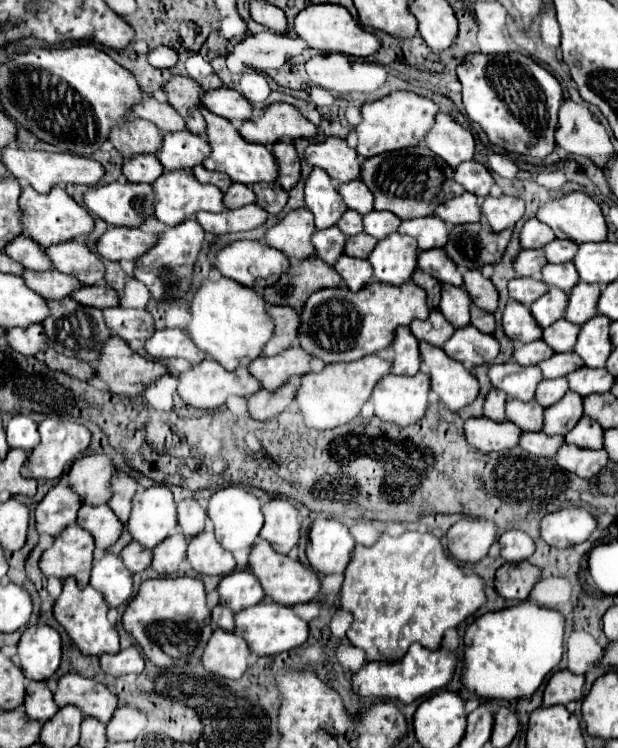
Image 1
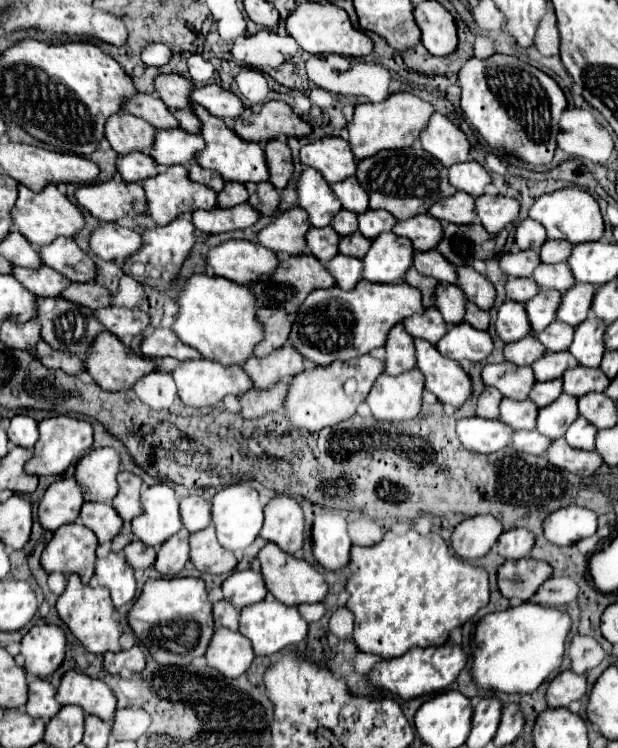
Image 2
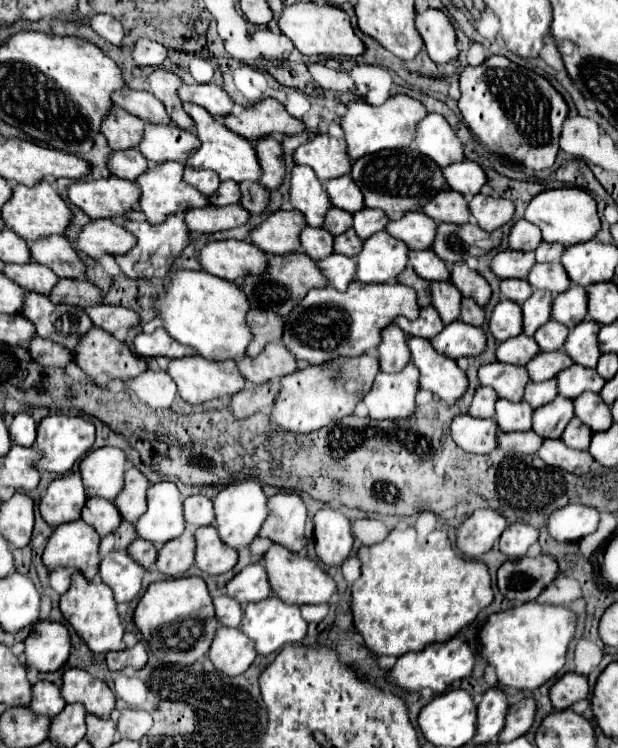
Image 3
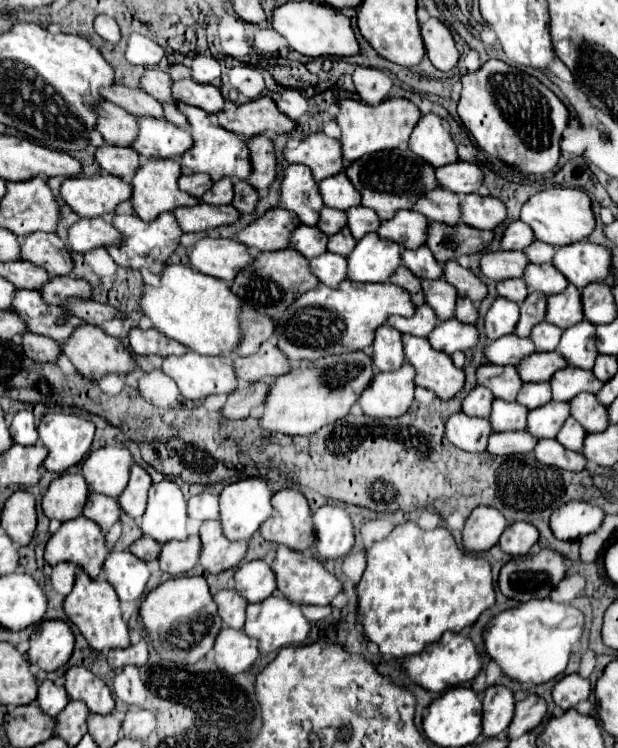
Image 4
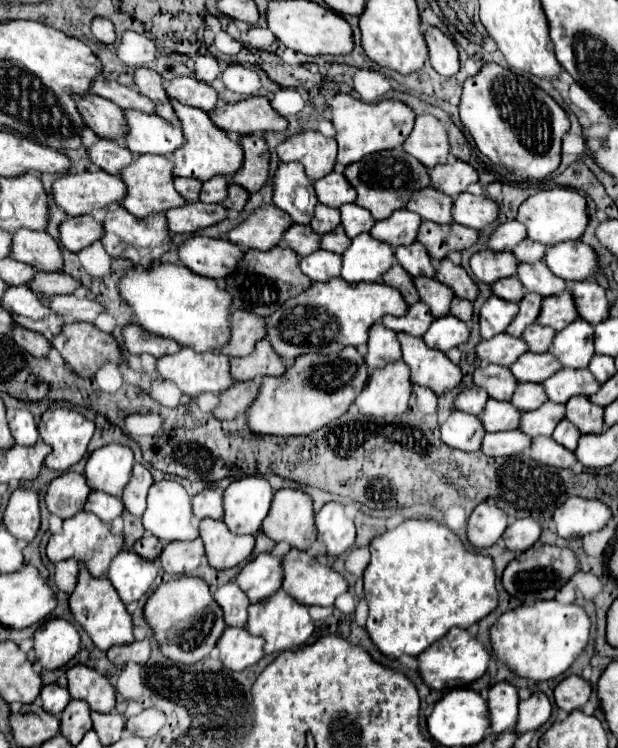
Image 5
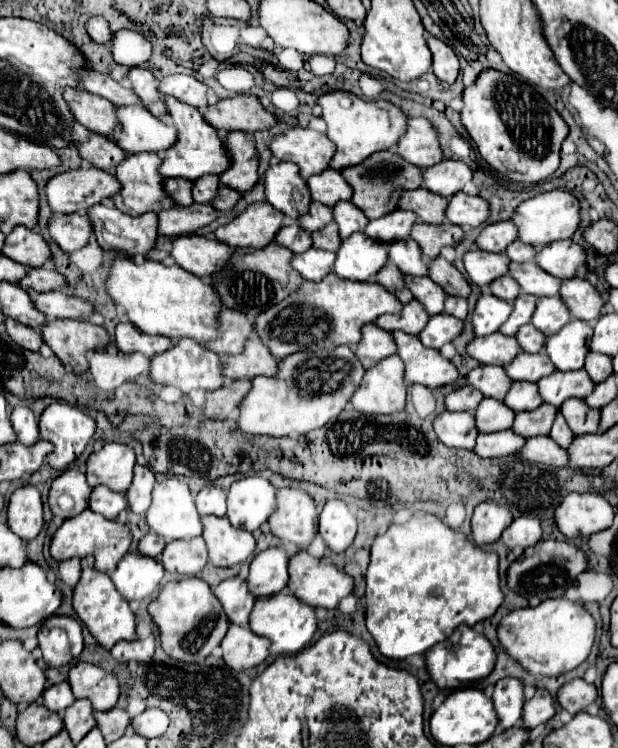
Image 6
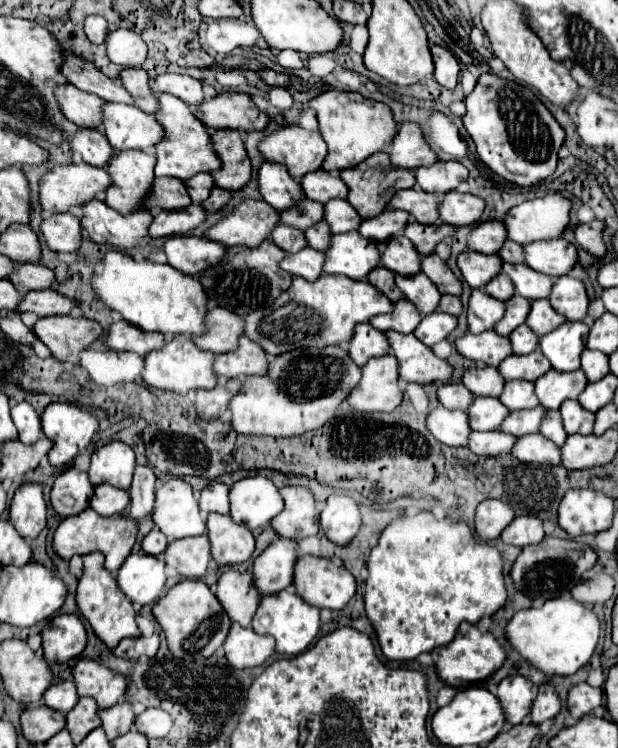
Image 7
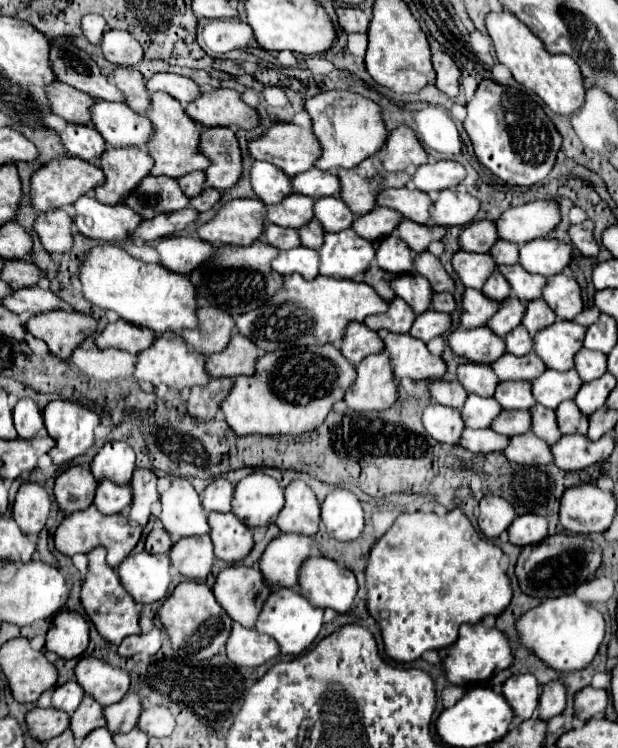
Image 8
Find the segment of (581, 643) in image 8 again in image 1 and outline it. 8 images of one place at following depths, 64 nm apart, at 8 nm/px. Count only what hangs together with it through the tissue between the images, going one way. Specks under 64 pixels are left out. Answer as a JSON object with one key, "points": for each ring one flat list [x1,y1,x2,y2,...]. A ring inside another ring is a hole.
{"points":[[520,602,500,612,488,612,468,626,464,634,462,684,480,698,512,700,532,696,542,680,560,664,564,642,564,616,556,610]]}

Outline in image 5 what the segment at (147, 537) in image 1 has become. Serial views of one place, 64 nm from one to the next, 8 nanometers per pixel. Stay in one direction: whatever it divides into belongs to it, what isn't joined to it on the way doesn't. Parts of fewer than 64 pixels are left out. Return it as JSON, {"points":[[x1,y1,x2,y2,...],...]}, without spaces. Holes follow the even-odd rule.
{"points":[[176,480,152,484,148,492,148,508,142,516,146,532,164,542,198,538,192,522,192,504,186,490]]}

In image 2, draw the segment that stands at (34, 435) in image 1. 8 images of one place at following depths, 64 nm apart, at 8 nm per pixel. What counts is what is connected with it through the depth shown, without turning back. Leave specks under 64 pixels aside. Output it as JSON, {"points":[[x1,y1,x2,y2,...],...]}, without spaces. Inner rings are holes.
{"points":[[16,414,8,426,8,440,12,446,34,448,38,440,38,424,26,414]]}

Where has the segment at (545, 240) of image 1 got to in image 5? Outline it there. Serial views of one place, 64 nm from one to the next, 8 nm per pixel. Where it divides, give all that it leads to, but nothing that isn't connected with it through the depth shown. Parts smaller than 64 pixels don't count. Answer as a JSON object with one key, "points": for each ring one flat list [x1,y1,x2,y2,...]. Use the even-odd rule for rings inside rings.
{"points":[[512,220,496,228,496,232,488,240,488,246,496,252,502,252,516,248,522,240,526,240,526,228,518,220]]}

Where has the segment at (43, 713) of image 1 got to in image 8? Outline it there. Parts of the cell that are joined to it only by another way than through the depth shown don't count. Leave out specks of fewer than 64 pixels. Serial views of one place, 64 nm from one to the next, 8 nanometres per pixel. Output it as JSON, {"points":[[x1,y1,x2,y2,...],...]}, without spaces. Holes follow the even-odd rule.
{"points":[[66,682,52,690,52,708,72,714,80,706,82,698,84,690,78,686,78,682]]}

